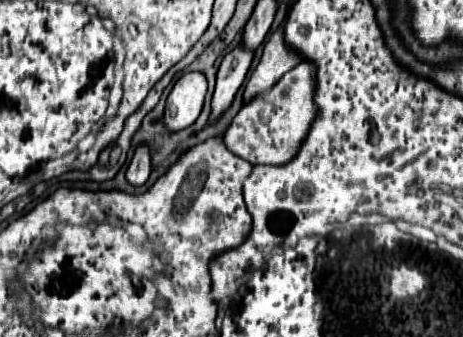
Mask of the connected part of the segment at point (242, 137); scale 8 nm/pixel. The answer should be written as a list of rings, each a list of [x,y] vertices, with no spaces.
[[[300,62],[296,68],[286,72],[276,86],[242,106],[224,132],[226,148],[250,164],[284,164],[294,158],[314,120],[314,84],[314,66],[308,62]]]

